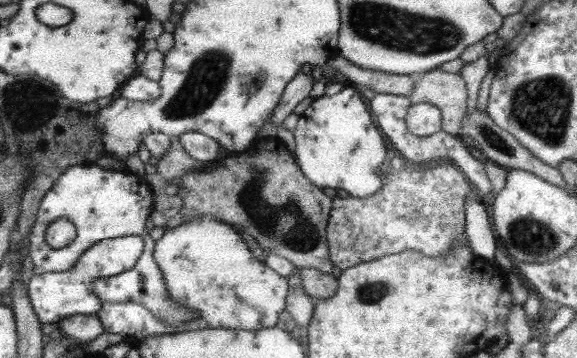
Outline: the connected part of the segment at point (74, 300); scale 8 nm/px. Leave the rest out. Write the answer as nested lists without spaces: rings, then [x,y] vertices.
[[[126,236],[100,240],[88,247],[75,265],[64,272],[43,272],[30,278],[29,296],[38,320],[43,323],[58,322],[72,315],[90,315],[100,311],[102,302],[93,292],[93,280],[106,279],[131,269],[143,251],[143,240]]]

